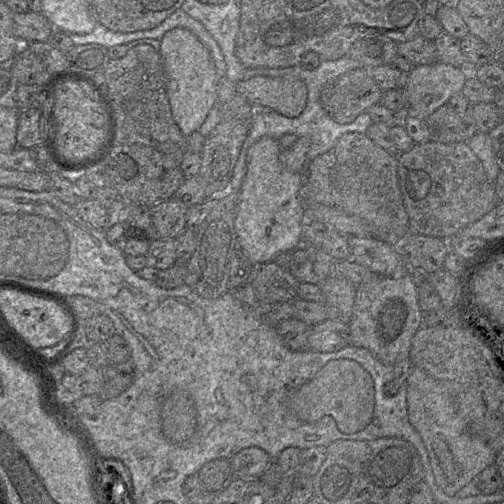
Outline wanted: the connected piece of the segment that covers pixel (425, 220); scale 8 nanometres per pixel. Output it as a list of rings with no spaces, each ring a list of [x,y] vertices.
[[[428,141],[414,144],[411,149],[398,155],[397,178],[412,233],[448,240],[498,203],[494,184],[488,181],[482,163],[465,141],[450,144]]]

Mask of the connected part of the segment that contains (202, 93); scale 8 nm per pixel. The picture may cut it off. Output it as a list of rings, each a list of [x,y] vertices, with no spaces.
[[[174,28],[160,40],[160,54],[166,74],[166,88],[174,121],[184,136],[189,136],[205,121],[209,111],[217,105],[218,101],[218,78],[215,66],[208,49],[191,31],[184,28]]]

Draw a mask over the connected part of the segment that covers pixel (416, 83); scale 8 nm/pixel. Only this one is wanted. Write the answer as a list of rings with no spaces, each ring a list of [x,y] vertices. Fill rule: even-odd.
[[[436,61],[433,64],[413,66],[411,71],[404,76],[404,89],[407,93],[408,114],[426,119],[456,93],[462,91],[467,72],[464,69]]]

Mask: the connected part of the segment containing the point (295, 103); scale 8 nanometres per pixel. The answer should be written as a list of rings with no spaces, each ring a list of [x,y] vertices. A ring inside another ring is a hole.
[[[254,76],[236,84],[236,91],[256,109],[271,109],[287,117],[298,117],[307,106],[308,90],[295,76]]]

